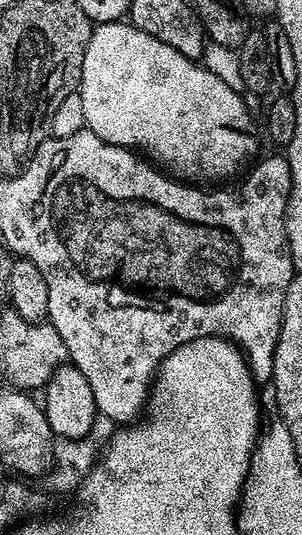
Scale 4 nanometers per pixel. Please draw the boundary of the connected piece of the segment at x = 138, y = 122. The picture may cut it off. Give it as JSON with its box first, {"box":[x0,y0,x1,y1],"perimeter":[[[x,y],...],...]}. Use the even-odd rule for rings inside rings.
{"box":[78,22,258,182],"perimeter":[[[131,22],[96,24],[93,27],[92,37],[86,46],[86,54],[82,62],[82,74],[80,75],[78,91],[82,98],[82,111],[86,114],[84,123],[91,132],[98,134],[98,138],[102,138],[106,142],[117,144],[120,148],[139,150],[153,165],[159,166],[169,177],[181,182],[228,180],[235,172],[242,171],[241,173],[243,173],[249,167],[248,159],[256,152],[256,128],[258,132],[258,124],[257,121],[256,124],[252,121],[252,116],[248,113],[243,98],[240,97],[241,93],[230,87],[226,82],[222,82],[222,78],[215,76],[209,68],[204,67],[203,63],[178,54],[178,50],[174,50],[174,46],[166,46],[166,42],[158,42],[158,38],[138,30]]]}

